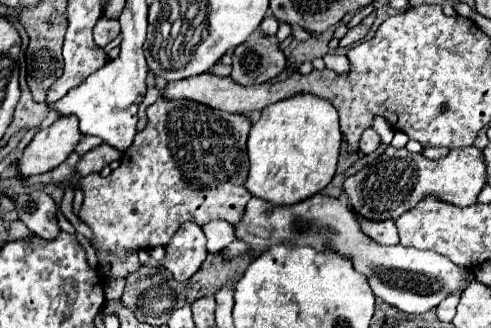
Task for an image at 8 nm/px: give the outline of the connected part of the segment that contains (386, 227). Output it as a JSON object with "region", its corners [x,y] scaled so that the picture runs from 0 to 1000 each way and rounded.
{"region":[[[725,655],[725,674],[733,674],[733,698],[754,729],[762,729],[766,741],[778,741],[778,747],[811,744],[813,716],[798,668],[790,668],[790,674],[749,674],[749,668]]]}

